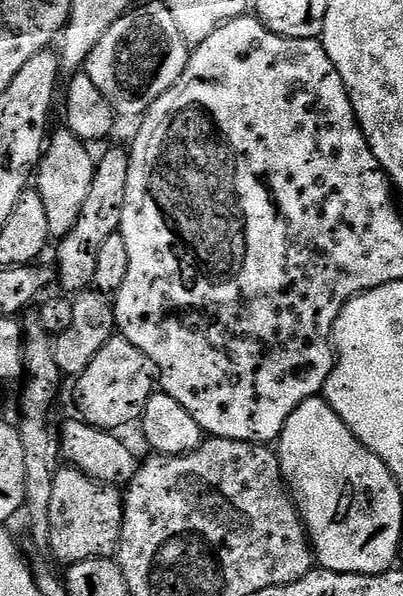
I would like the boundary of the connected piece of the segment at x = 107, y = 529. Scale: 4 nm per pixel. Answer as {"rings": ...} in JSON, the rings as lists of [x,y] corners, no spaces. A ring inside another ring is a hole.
{"rings":[[[57,468],[50,500],[50,553],[64,567],[95,557],[111,558],[119,550],[126,510],[121,490],[96,481],[81,469]]]}

